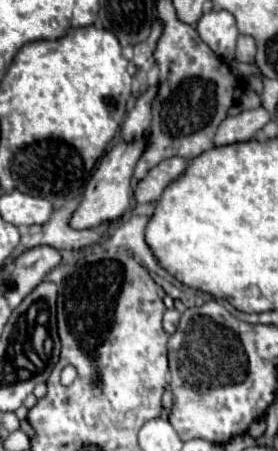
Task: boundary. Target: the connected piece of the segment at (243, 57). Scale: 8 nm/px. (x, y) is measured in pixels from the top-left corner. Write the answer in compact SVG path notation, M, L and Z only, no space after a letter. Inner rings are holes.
M240 35L236 45L236 61L240 63L254 63L256 55L256 41L250 35Z

